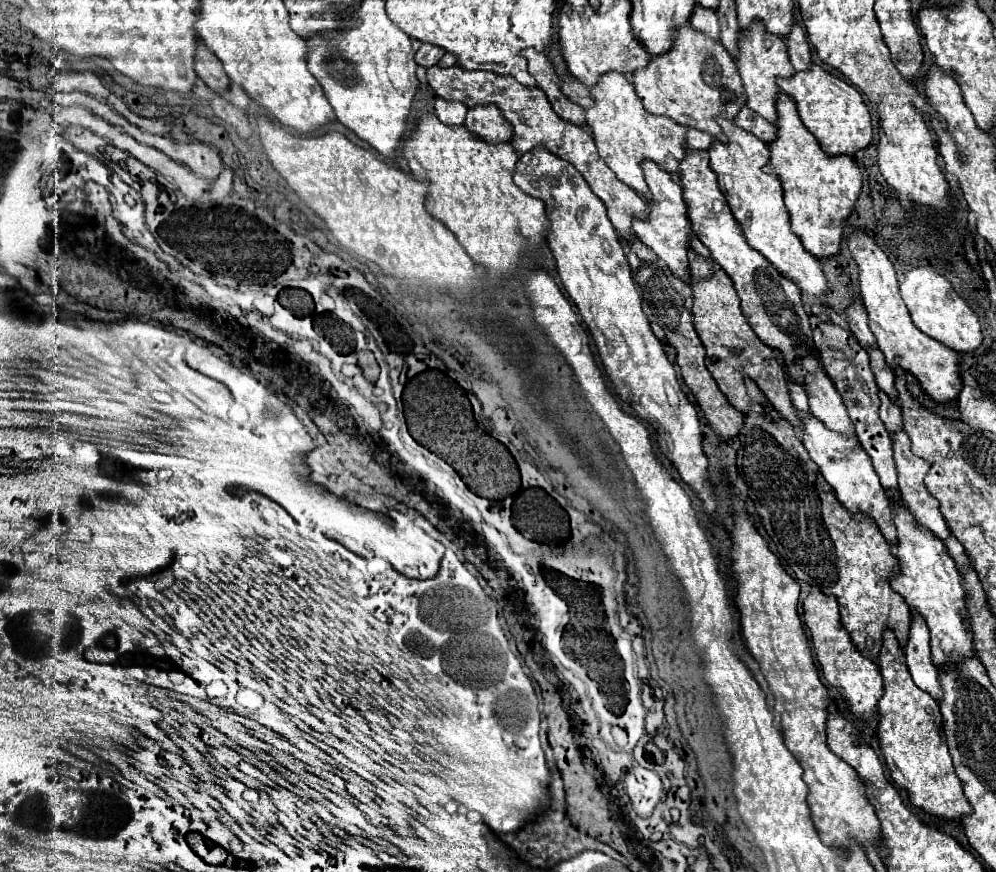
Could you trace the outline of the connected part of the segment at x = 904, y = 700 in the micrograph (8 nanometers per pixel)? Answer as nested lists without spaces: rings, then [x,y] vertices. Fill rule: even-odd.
[[[884,631],[878,665],[884,679],[884,695],[878,701],[878,737],[894,783],[908,791],[908,799],[914,807],[938,819],[962,821],[972,813],[972,807],[962,793],[960,779],[954,773],[952,757],[944,743],[940,707],[928,693],[920,691],[912,683],[904,651],[900,649],[892,631]]]

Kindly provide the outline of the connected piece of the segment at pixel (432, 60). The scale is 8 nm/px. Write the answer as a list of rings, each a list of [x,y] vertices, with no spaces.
[[[422,43],[422,47],[416,51],[416,63],[424,69],[434,67],[440,59],[442,59],[444,51],[440,51],[440,47],[432,47],[430,43]]]

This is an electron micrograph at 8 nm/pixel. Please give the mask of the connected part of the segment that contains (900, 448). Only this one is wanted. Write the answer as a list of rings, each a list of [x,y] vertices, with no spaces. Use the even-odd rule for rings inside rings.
[[[896,431],[896,439],[894,439],[894,461],[896,461],[896,469],[898,469],[898,487],[900,487],[900,495],[902,501],[908,505],[908,509],[912,511],[912,515],[916,517],[916,521],[932,531],[938,539],[946,541],[950,537],[948,525],[944,523],[944,517],[940,515],[940,503],[936,503],[936,497],[932,497],[924,485],[924,475],[928,473],[928,463],[924,463],[924,459],[916,457],[910,451],[910,439],[904,431]]]

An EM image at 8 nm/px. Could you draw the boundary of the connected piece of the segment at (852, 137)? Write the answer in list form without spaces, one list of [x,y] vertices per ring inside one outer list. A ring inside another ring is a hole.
[[[812,65],[810,71],[800,71],[792,79],[780,79],[780,89],[796,103],[802,123],[818,139],[826,155],[856,155],[866,149],[872,139],[870,111],[862,101],[862,95],[846,81],[830,75],[820,65]]]

